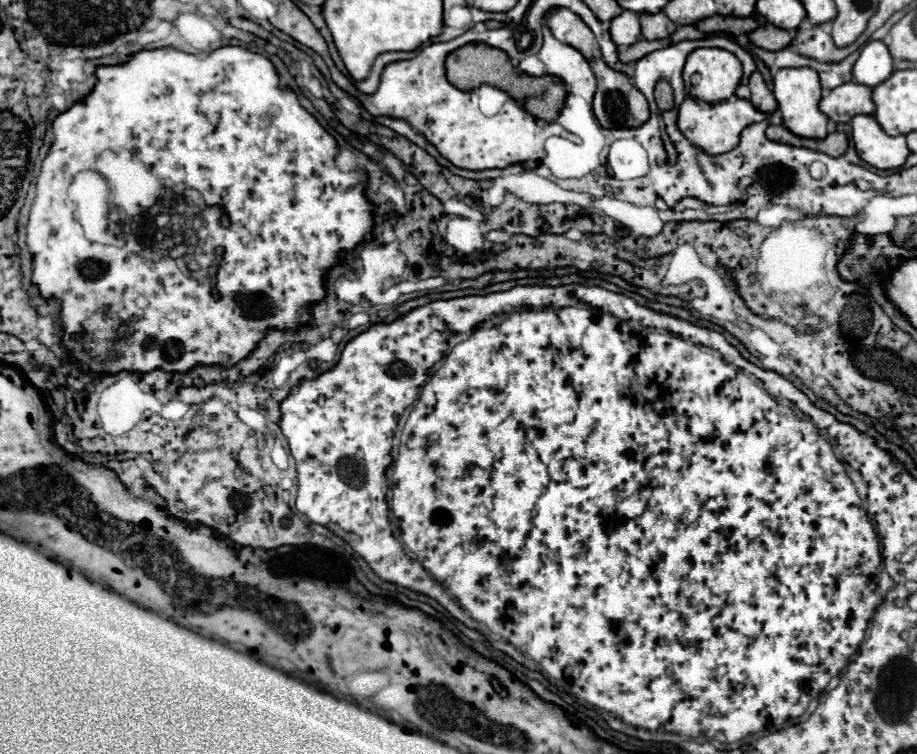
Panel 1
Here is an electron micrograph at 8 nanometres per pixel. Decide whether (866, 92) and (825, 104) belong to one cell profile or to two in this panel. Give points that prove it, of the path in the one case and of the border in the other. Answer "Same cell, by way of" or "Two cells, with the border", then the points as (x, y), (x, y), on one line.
Same cell, by way of (854, 100), (843, 104)

